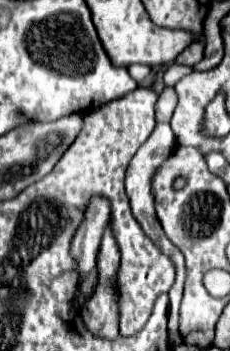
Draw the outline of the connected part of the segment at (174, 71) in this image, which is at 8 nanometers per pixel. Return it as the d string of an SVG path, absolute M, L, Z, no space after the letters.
M173 63L173 65L167 69L167 73L165 73L165 85L173 87L181 77L185 77L185 75L189 75L189 73L193 73L193 67Z

